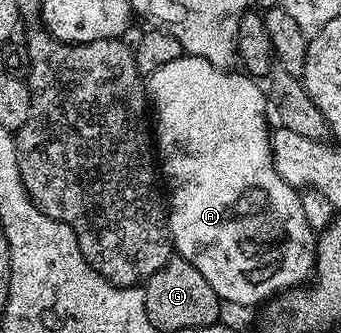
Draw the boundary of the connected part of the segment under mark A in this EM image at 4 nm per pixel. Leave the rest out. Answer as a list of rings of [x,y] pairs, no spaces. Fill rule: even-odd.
[[[182,53],[175,61],[167,61],[167,65],[155,69],[147,77],[147,103],[151,108],[151,115],[157,118],[155,123],[155,155],[159,160],[159,171],[163,176],[164,186],[167,188],[167,218],[169,221],[169,235],[173,239],[174,252],[180,258],[186,259],[203,277],[207,277],[207,285],[215,289],[217,296],[226,304],[238,303],[241,307],[253,307],[264,304],[281,294],[282,291],[291,291],[310,282],[317,265],[318,236],[307,225],[307,217],[303,217],[303,205],[298,188],[291,187],[275,173],[273,164],[273,151],[269,148],[271,138],[271,123],[267,118],[267,95],[256,78],[244,73],[232,75],[232,70],[216,67],[203,57],[186,55]]]

